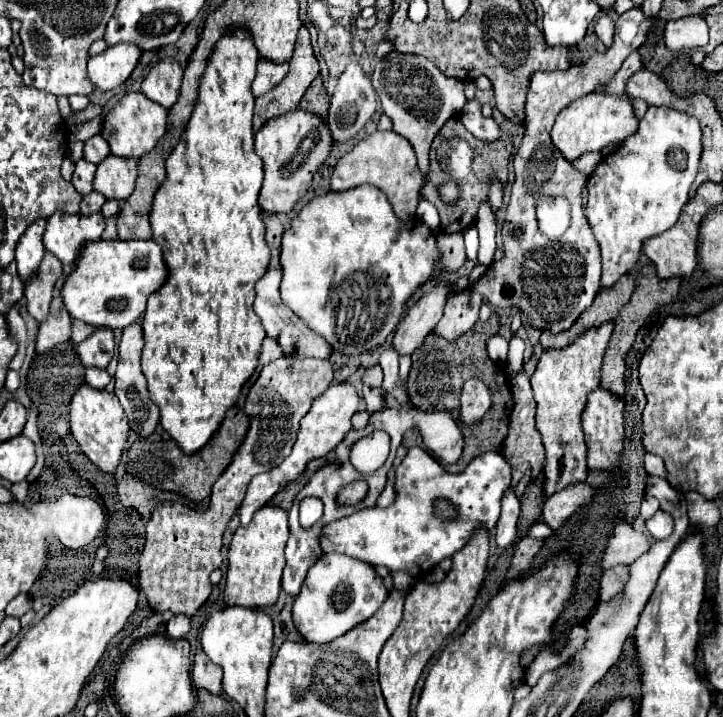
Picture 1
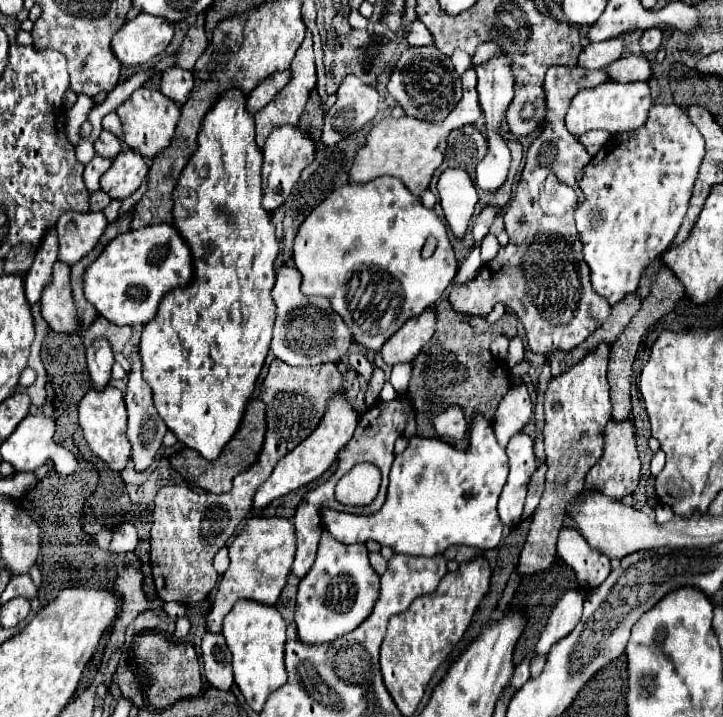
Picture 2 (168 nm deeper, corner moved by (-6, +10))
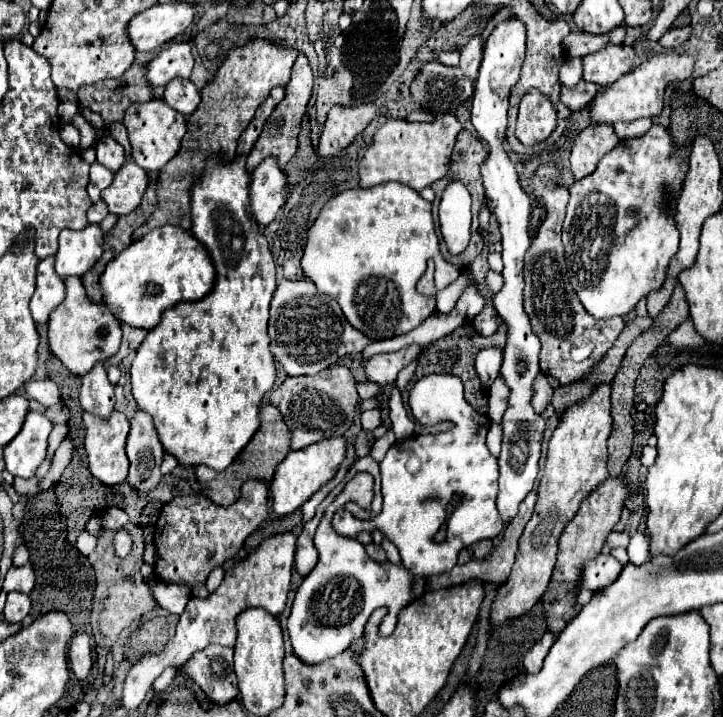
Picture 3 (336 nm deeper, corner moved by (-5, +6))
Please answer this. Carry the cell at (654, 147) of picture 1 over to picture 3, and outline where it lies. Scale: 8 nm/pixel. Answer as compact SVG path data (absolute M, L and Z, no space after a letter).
M653 124L647 134L621 140L601 158L593 174L569 188L571 198L563 222L567 274L593 318L625 316L641 298L663 286L669 260L679 246L675 206L687 170L689 146L673 144L669 130Z

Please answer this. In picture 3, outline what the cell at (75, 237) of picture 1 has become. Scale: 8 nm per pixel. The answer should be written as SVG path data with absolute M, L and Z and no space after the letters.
M89 224L83 230L65 230L59 236L59 252L55 254L55 272L65 280L69 276L83 276L103 254L103 232L97 224Z

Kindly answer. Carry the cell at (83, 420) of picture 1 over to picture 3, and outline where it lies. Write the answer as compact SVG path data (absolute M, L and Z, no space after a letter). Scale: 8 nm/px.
M113 412L109 420L97 420L97 416L83 414L83 426L85 426L85 440L83 448L89 456L89 472L105 486L117 486L125 482L127 470L129 470L129 458L125 454L125 440L129 434L129 420L123 412Z

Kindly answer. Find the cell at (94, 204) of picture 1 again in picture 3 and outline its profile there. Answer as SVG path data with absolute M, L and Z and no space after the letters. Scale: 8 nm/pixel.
M99 200L97 204L93 204L89 210L87 210L87 218L89 218L89 224L99 224L105 216L109 214L107 210L107 204L103 200Z

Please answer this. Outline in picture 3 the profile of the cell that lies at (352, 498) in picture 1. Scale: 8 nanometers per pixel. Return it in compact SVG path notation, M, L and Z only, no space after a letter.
M357 474L347 482L343 494L325 510L323 520L315 534L315 546L319 550L319 562L309 576L297 588L291 616L287 622L289 640L293 652L305 664L321 664L349 648L349 644L363 636L365 622L379 606L387 606L391 614L399 614L413 600L413 574L403 566L391 562L375 562L367 556L361 542L355 538L337 536L332 517L345 502L355 502L367 508L373 500L373 478L369 474Z

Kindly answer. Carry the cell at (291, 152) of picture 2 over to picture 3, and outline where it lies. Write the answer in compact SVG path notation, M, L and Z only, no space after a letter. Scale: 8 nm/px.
M273 158L263 160L255 168L249 184L249 198L251 198L251 216L261 228L271 224L279 208L283 206L285 182L287 182L285 172Z

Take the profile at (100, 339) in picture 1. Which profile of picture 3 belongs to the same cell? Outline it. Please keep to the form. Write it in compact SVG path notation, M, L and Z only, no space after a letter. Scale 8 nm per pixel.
M97 364L91 372L85 374L85 378L81 378L81 382L83 382L79 390L81 408L93 416L107 420L115 410L115 394L113 384L107 378L105 366Z

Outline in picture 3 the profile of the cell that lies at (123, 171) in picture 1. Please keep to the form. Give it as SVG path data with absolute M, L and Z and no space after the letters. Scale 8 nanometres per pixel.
M123 164L115 172L113 184L103 190L103 200L111 214L125 216L133 212L145 194L145 188L149 186L149 176L143 168L137 168L137 164Z

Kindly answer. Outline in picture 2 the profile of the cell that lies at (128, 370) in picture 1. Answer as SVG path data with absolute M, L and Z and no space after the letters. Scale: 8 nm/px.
M132 346L130 356L128 356L130 370L128 370L128 386L126 386L124 398L126 398L126 408L128 408L128 440L132 444L132 460L134 460L136 470L146 470L152 464L168 428L166 428L164 420L158 416L150 386L142 378L142 358L138 354L140 354L138 346Z

